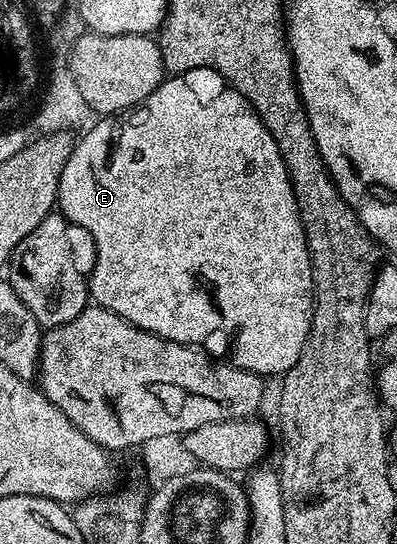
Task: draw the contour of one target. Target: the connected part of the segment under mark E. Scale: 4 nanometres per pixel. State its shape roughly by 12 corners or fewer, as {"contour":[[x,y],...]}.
{"contour":[[214,69],[77,138],[90,301],[263,379],[314,280],[276,139]]}

